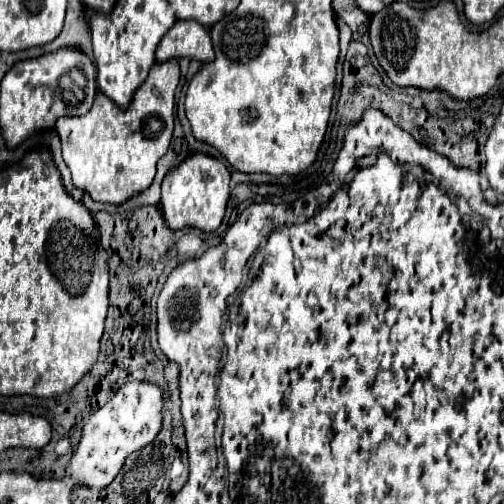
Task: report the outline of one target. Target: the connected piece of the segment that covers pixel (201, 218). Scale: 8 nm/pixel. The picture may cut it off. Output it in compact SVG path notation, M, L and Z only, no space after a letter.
M194 153L166 173L162 181L160 207L170 229L196 227L202 231L214 231L224 217L228 197L230 197L228 169L206 153Z

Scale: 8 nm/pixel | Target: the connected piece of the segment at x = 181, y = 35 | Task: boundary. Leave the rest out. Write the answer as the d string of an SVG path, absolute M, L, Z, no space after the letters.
M178 19L172 29L162 37L156 49L156 59L168 61L178 57L198 59L202 63L214 59L210 33L204 25L198 25L198 21Z

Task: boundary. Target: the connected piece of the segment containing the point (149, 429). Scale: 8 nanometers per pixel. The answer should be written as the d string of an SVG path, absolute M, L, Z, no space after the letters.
M142 381L124 383L120 391L104 407L100 407L84 425L82 439L68 467L72 479L78 479L86 485L98 485L100 489L106 487L122 467L126 455L130 455L134 449L148 445L158 435L162 425L160 411L162 391L156 385Z

